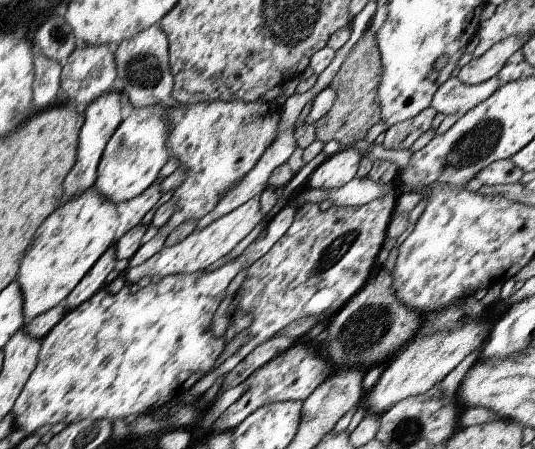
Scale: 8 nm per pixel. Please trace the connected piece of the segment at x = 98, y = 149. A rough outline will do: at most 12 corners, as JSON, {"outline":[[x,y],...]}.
{"outline":[[122,91],[85,109],[65,203],[97,181],[107,142],[122,120]]}

